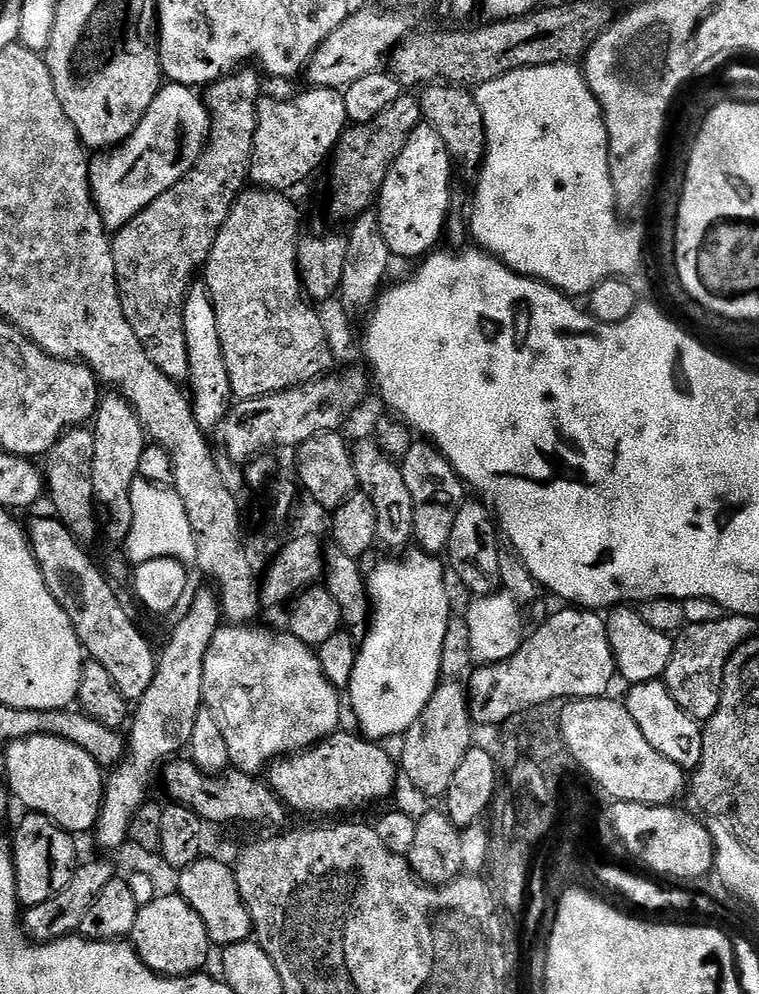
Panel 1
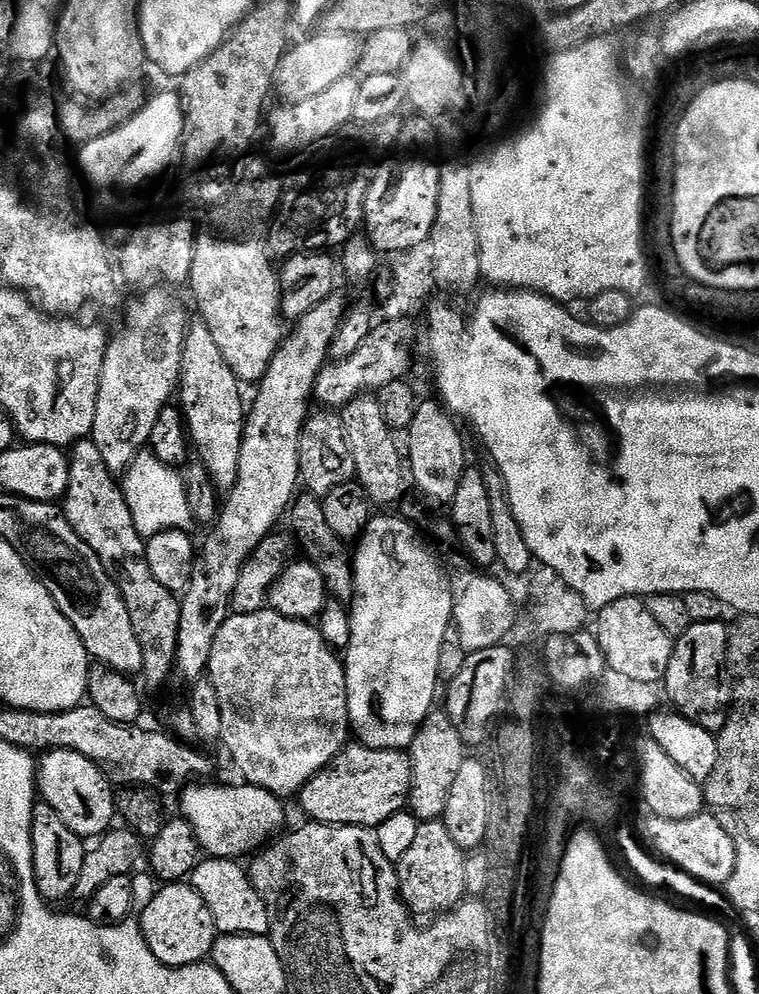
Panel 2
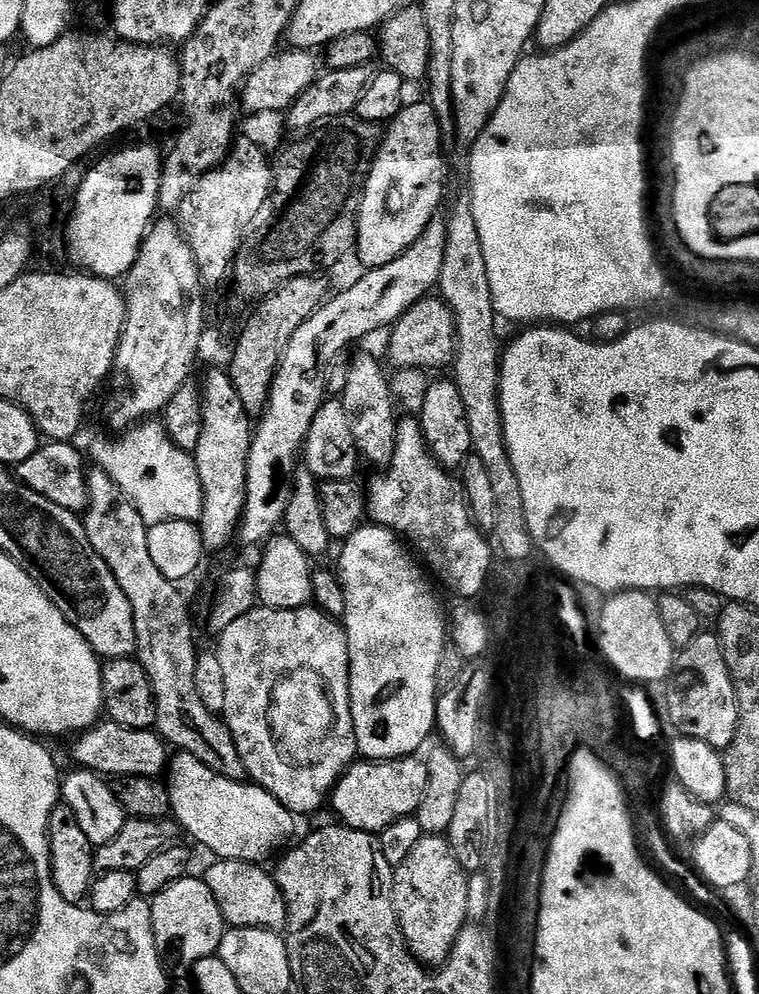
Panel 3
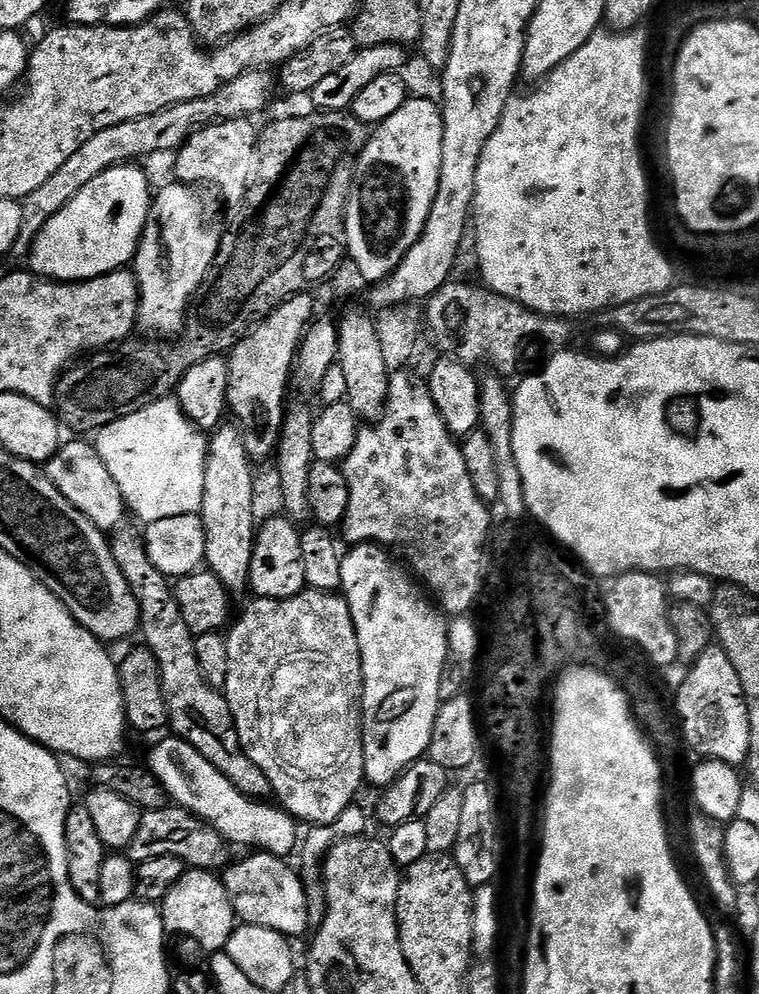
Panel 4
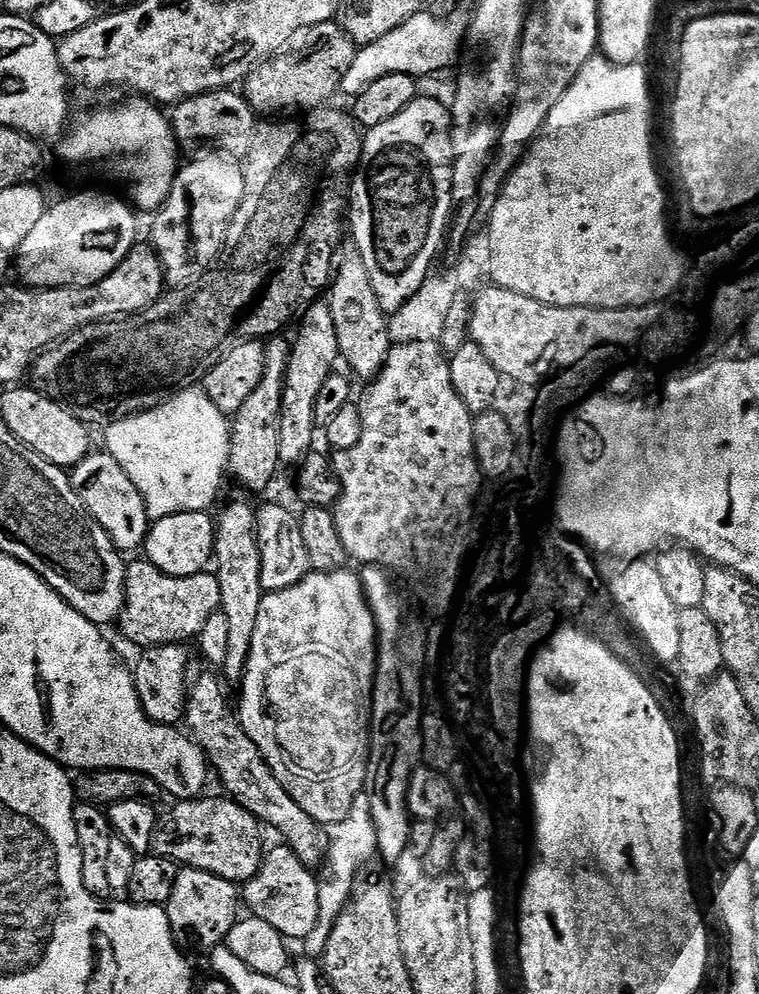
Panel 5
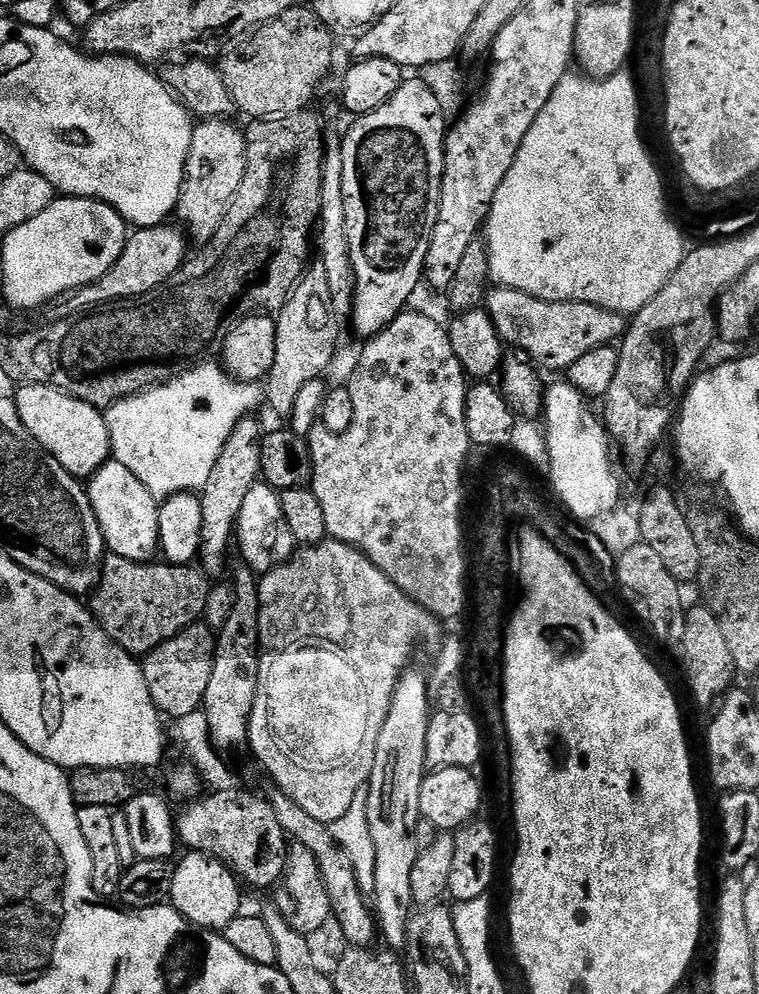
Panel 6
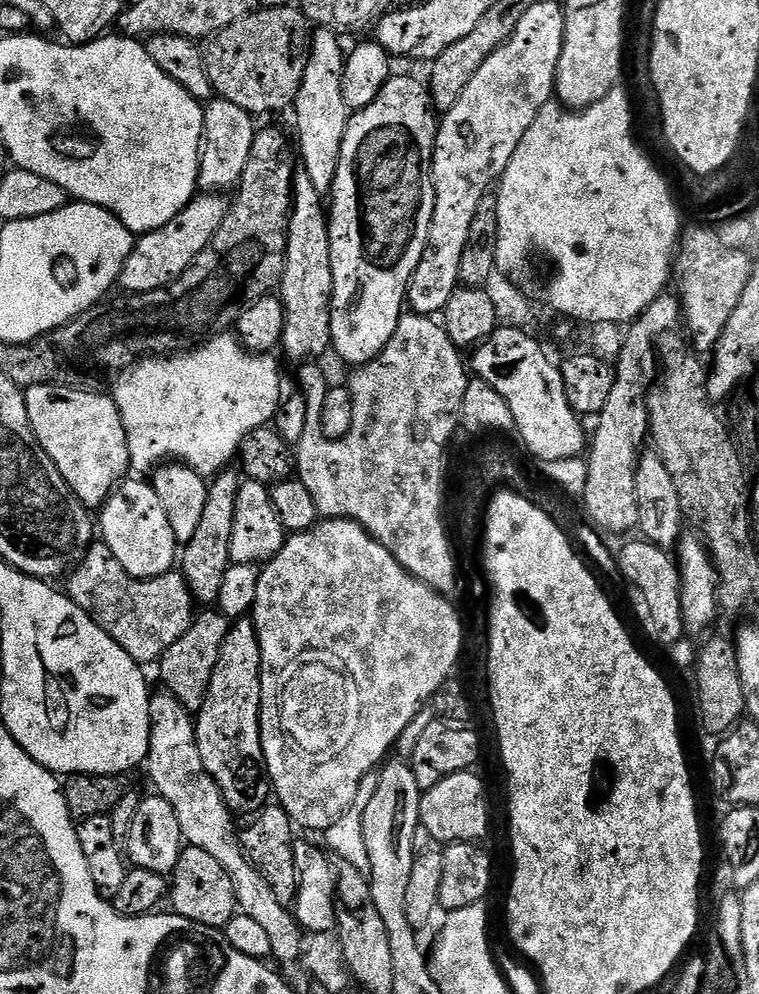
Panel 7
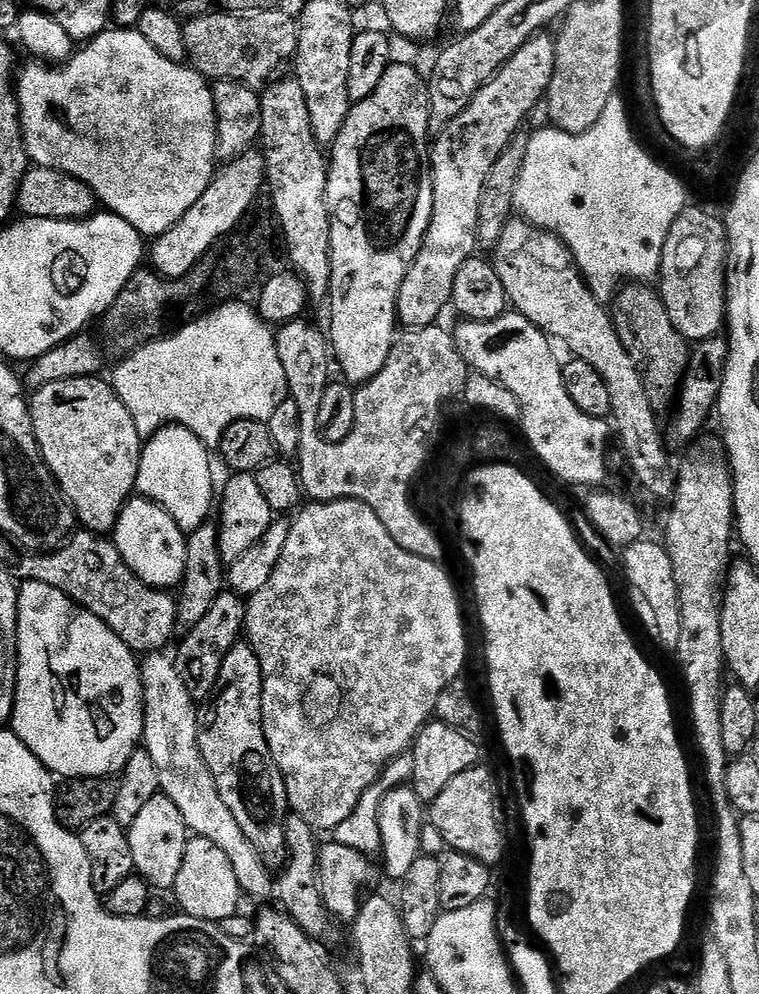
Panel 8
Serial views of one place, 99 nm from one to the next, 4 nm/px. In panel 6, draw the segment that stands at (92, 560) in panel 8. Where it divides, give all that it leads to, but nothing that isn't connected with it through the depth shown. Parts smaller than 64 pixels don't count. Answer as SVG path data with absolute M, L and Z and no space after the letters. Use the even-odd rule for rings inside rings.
M105 555L100 566L100 580L91 593L90 611L92 617L102 626L104 633L120 647L137 658L143 658L154 651L162 642L174 638L184 628L191 628L204 615L206 598L210 587L209 577L199 567L167 562L137 562L121 556Z

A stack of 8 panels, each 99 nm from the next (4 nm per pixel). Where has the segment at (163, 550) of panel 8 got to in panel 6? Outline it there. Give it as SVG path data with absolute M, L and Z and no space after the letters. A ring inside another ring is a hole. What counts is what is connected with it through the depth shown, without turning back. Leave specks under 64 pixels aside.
M109 459L97 470L86 484L88 497L92 503L94 514L100 523L100 529L104 535L107 551L114 556L121 556L127 560L148 562L157 555L160 547L158 538L158 514L160 504L155 496L115 460Z

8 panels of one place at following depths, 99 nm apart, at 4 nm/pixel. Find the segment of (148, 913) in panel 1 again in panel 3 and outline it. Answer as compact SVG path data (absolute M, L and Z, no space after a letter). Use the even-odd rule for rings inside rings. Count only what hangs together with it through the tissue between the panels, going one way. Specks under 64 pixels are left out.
M189 874L184 879L174 882L174 886L166 886L166 890L162 890L150 900L150 921L156 948L161 957L169 961L177 960L185 966L207 961L207 956L215 957L220 951L220 943L226 931L224 915L207 879L195 880L194 876Z

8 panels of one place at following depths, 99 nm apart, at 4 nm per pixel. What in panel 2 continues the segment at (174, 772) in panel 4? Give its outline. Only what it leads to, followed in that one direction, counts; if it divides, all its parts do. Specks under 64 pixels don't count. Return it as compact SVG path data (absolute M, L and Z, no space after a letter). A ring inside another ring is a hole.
M196 782L185 788L178 803L184 811L181 812L183 819L194 826L200 847L209 857L222 860L251 857L281 831L279 828L284 824L285 804L281 797L247 782L240 782L237 788L208 783L212 782Z

